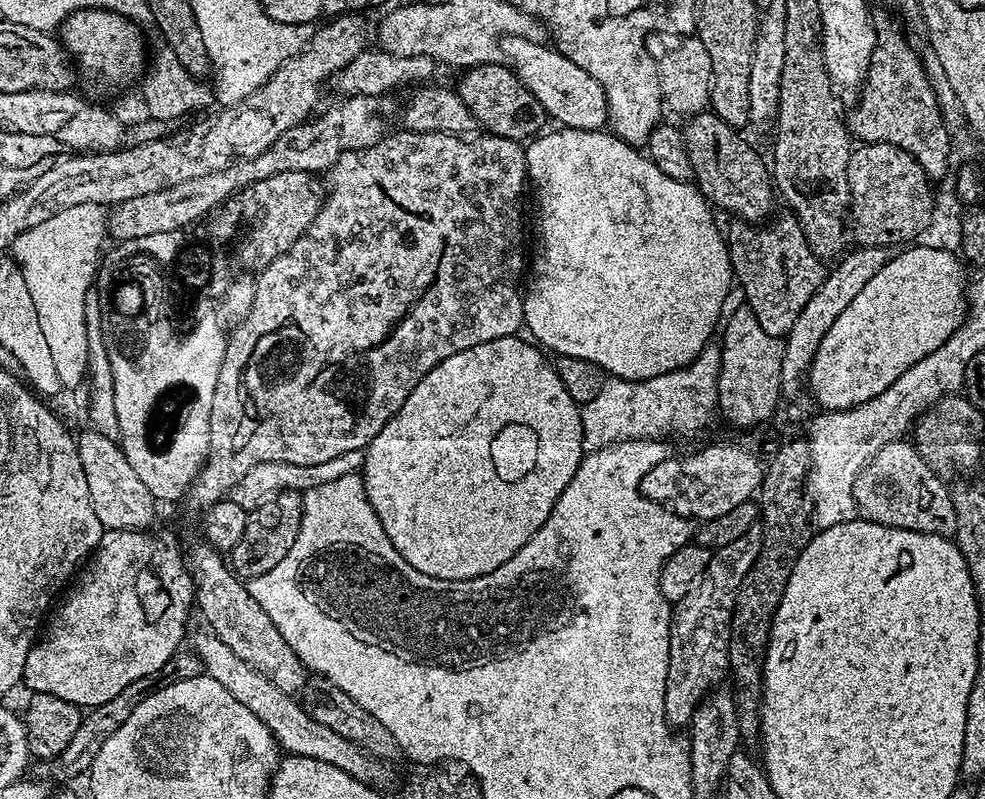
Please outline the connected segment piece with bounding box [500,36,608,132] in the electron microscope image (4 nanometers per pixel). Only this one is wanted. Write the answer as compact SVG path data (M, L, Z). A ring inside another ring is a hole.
M505 36L500 42L503 59L516 76L538 98L549 117L557 121L557 125L578 130L601 131L608 122L608 103L598 86L598 78L590 78L582 66L574 66L570 58L566 58L555 47L543 48L543 43L517 36Z

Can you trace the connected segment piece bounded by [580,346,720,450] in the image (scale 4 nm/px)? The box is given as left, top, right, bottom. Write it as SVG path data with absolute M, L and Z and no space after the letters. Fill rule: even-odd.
M707 349L705 362L688 364L645 380L605 379L602 390L580 408L585 449L608 448L623 440L671 441L671 436L696 436L718 412L716 379L720 373L720 349Z

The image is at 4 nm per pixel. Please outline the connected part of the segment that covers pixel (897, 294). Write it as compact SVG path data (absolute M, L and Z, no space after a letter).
M908 246L893 255L884 263L882 270L862 286L854 302L834 318L834 326L826 330L826 338L818 346L808 367L806 388L812 391L812 396L821 405L821 409L829 412L842 412L845 408L853 408L862 402L870 402L886 386L890 386L914 362L926 358L946 338L950 338L960 326L966 315L966 280L960 269L961 261L956 252L946 250L924 249L917 246Z

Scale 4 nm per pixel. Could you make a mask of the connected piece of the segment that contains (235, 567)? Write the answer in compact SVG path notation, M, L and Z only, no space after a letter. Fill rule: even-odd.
M275 492L273 496L261 500L249 511L246 530L240 541L230 550L230 567L233 573L241 581L250 582L266 574L266 570L274 570L274 566L278 566L278 562L286 558L290 546L294 546L303 513L304 498L298 492Z

